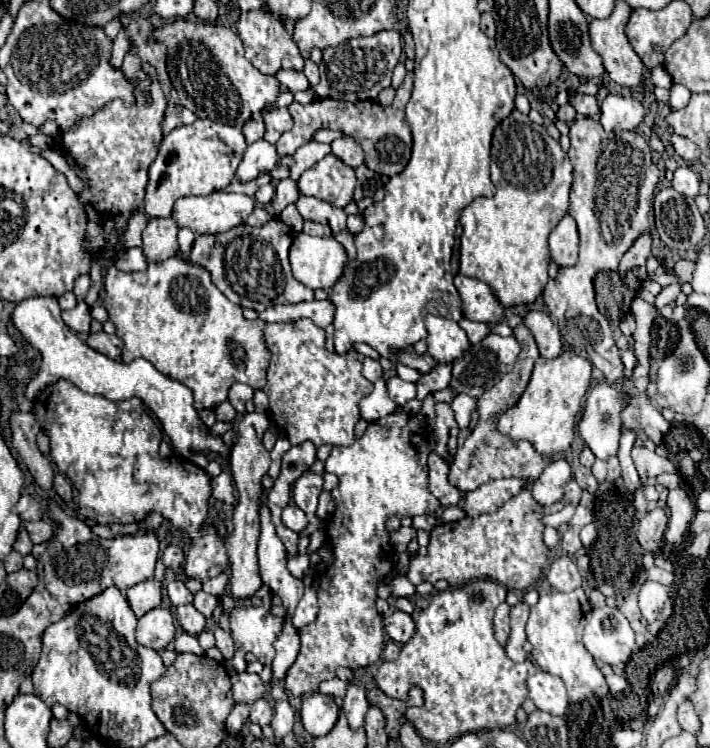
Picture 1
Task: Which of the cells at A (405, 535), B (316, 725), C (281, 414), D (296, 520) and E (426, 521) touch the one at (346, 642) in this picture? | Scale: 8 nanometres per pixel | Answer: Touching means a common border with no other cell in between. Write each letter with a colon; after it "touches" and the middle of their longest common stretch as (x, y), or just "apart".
A: touches (391, 544)
B: touches (309, 693)
C: touches (345, 445)
D: apart
E: touches (424, 514)

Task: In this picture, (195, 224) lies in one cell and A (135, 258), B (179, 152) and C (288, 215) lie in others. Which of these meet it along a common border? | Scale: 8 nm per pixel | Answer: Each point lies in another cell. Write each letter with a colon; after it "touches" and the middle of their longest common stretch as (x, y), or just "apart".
A: apart
B: touches (191, 195)
C: apart

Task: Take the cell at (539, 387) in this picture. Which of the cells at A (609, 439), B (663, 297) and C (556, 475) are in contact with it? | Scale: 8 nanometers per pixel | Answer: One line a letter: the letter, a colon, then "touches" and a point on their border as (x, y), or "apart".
A: touches (586, 394)
B: apart
C: touches (556, 456)

